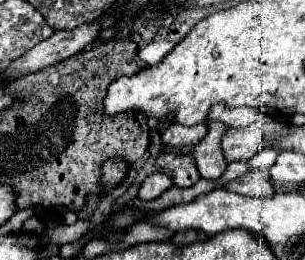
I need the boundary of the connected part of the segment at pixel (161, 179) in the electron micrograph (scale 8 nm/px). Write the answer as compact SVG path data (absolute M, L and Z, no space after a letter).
M163 170L153 172L153 174L147 176L145 182L141 184L141 188L139 188L139 198L141 198L141 200L153 200L153 198L161 196L161 194L163 194L167 188L171 188L171 186L173 186L173 180L171 180L171 176L169 176L167 172L163 172Z

